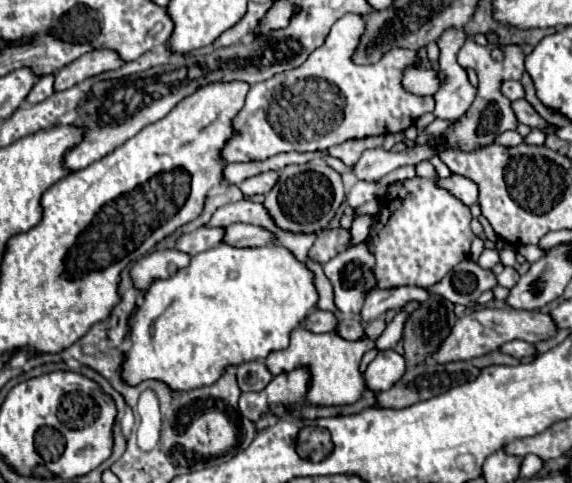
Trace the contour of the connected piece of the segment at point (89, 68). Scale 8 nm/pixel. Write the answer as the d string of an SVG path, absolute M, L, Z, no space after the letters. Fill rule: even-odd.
M88 52L88 56L76 58L72 64L68 64L68 68L62 68L54 76L54 90L60 92L72 88L86 78L98 76L106 70L116 70L122 64L122 60L116 60L116 52Z

